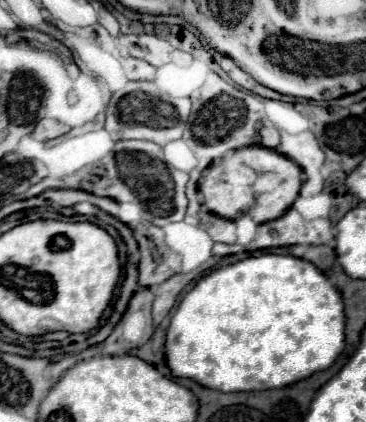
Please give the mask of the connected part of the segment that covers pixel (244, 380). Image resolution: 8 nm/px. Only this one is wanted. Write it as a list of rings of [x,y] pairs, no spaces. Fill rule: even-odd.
[[[260,254],[260,256],[248,256],[240,262],[234,262],[224,268],[216,268],[210,274],[202,276],[196,286],[182,298],[182,302],[176,308],[176,314],[170,320],[168,332],[166,332],[166,362],[176,378],[190,378],[206,388],[220,390],[220,392],[250,392],[250,390],[270,390],[270,388],[284,388],[288,384],[294,384],[298,380],[304,380],[312,376],[314,372],[326,370],[334,364],[334,360],[344,350],[344,302],[340,292],[330,284],[330,280],[308,260],[296,258],[296,256],[284,256],[284,254]]]

